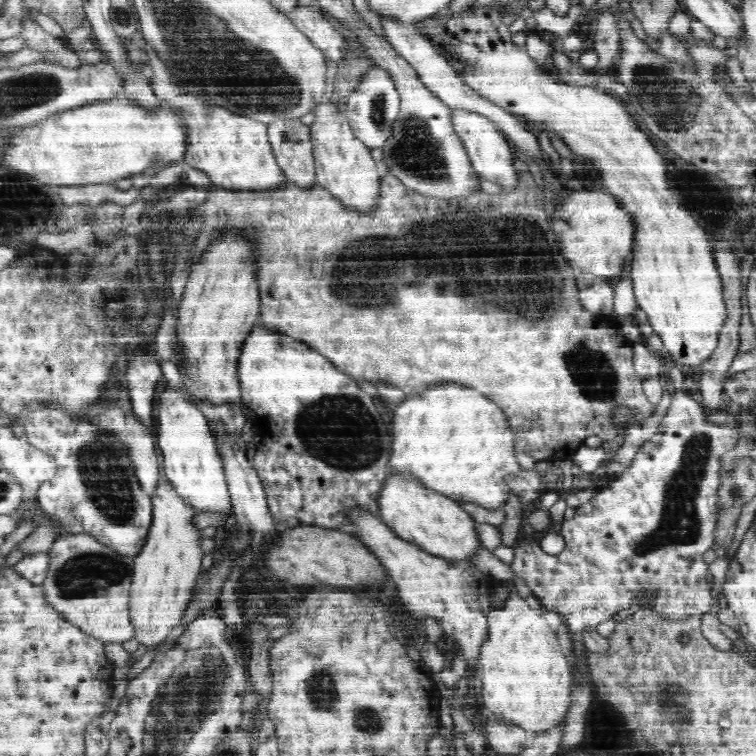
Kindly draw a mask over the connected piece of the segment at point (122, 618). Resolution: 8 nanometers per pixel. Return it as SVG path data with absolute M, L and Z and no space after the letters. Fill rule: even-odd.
M90 534L58 537L48 552L49 568L41 586L49 606L85 634L106 643L124 643L135 638L128 604L133 576L133 557L120 555Z

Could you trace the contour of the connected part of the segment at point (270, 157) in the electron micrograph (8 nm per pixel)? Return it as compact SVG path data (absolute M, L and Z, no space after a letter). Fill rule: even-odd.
M146 46L148 57L149 82L154 95L162 103L180 104L188 116L192 116L192 148L184 161L190 168L198 169L211 180L211 184L231 191L272 191L286 186L288 180L278 167L267 135L267 123L256 122L245 116L238 116L228 109L204 104L194 96L184 94L175 78L169 74L165 64L156 56L153 49Z

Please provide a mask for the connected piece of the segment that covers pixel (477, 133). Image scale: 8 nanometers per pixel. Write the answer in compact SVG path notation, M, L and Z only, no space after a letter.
M452 109L452 121L455 132L458 133L464 148L467 149L467 155L472 158L472 165L475 166L476 173L489 181L498 182L505 191L515 190L518 186L518 174L512 168L510 142L497 124L487 116L460 109Z

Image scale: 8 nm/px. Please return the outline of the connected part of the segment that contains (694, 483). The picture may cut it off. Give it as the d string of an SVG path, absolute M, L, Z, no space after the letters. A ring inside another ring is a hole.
M676 392L674 402L661 420L658 432L644 442L622 475L606 486L596 488L596 495L590 502L579 505L572 520L561 523L561 534L566 547L556 555L544 551L538 542L523 541L515 548L510 569L524 579L532 590L532 599L542 600L541 606L554 610L564 617L571 632L596 629L600 622L612 619L620 610L630 608L639 601L658 612L667 622L696 618L710 613L712 600L717 597L713 591L708 565L702 554L715 544L714 530L720 514L718 485L720 482L720 455L732 450L738 438L734 427L716 426L706 422L706 410L694 400L692 394ZM650 591L650 597L644 592Z

